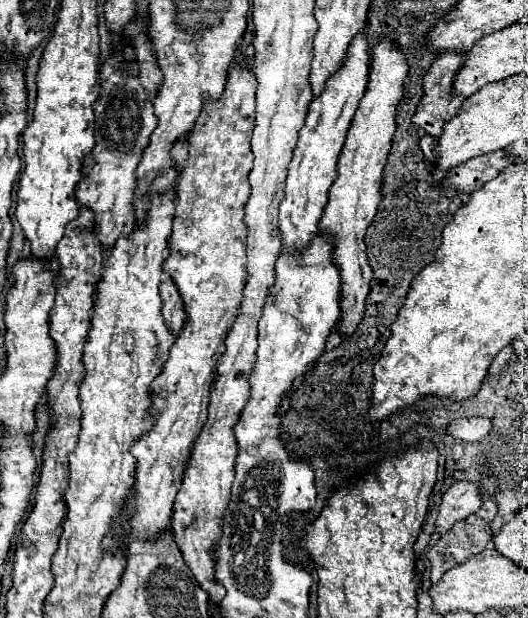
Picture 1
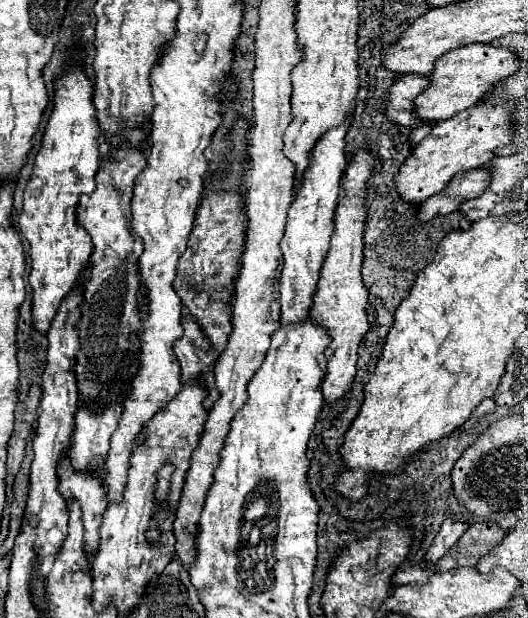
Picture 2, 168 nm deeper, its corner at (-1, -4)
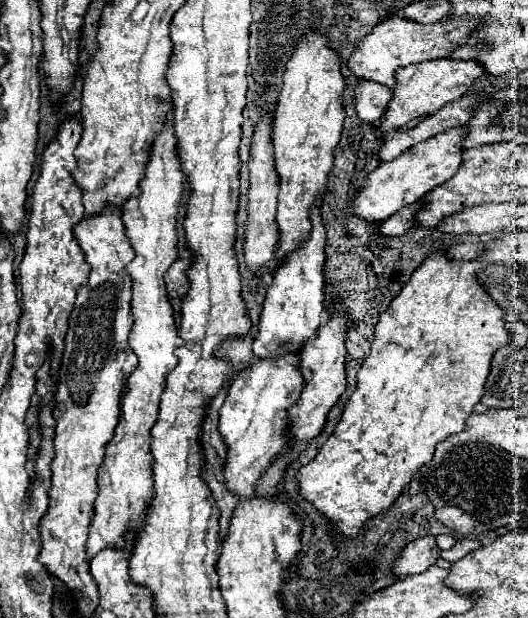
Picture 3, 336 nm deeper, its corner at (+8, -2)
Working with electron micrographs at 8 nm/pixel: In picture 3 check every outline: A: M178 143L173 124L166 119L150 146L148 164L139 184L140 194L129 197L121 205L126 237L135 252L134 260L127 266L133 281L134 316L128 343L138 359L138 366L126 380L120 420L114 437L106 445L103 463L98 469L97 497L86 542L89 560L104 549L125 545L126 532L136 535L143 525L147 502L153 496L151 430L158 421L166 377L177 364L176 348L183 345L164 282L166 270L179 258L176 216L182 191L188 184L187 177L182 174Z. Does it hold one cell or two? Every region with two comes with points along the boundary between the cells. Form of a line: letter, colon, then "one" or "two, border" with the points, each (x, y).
A: one

